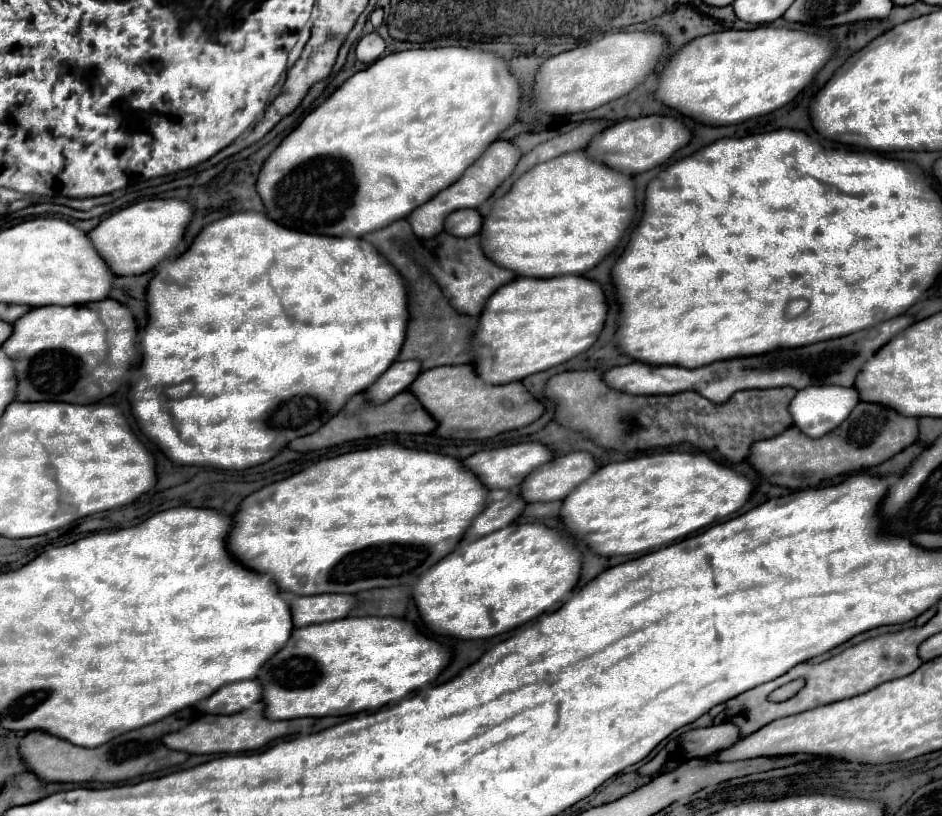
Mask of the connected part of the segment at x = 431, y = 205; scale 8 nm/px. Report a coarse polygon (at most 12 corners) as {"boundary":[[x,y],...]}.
{"boundary":[[494,141],[458,181],[406,217],[418,239],[452,211],[478,207],[514,171],[520,151]]}

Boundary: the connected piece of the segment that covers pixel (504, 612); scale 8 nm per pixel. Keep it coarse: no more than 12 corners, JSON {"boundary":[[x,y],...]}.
{"boundary":[[538,523],[418,577],[432,635],[488,639],[558,605],[578,549]]}

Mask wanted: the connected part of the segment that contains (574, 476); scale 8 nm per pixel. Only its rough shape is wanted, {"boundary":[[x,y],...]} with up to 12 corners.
{"boundary":[[590,453],[556,457],[518,487],[526,503],[564,499],[596,471]]}

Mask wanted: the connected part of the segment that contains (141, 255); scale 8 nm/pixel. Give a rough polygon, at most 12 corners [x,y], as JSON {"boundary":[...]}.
{"boundary":[[146,199],[86,235],[114,275],[182,243],[192,205]]}

